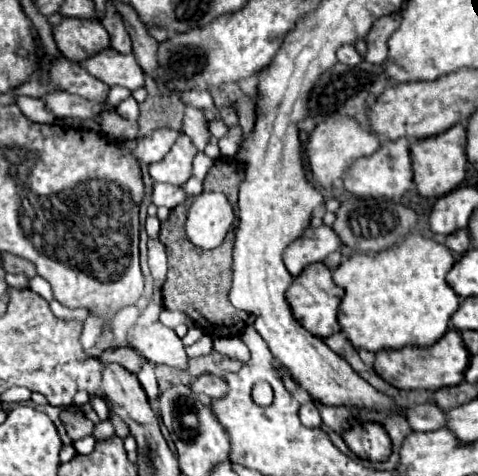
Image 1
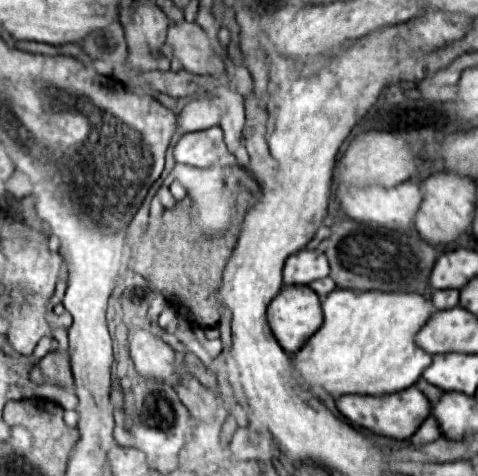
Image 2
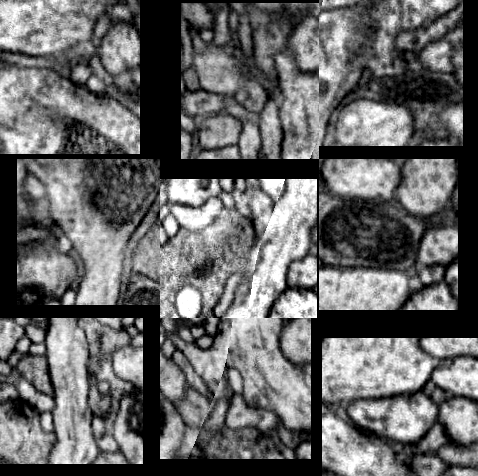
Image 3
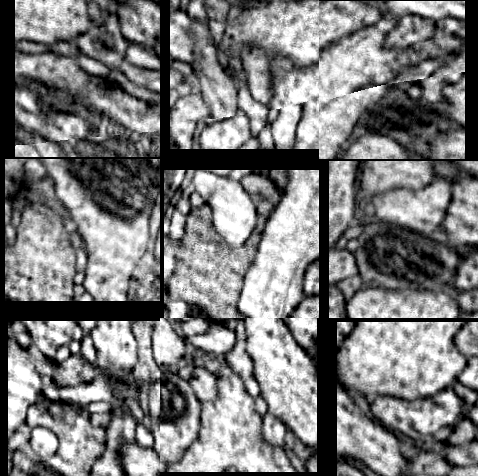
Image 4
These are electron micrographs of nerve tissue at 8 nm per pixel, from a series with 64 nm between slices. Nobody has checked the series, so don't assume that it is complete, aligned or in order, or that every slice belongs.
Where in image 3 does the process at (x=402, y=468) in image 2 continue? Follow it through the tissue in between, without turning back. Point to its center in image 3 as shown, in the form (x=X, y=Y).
(x=428, y=467)

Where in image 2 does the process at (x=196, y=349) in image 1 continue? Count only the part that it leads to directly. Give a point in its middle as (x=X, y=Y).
(x=312, y=108)

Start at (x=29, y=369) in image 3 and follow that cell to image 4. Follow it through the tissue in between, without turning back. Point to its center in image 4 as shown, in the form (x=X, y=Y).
(x=77, y=370)

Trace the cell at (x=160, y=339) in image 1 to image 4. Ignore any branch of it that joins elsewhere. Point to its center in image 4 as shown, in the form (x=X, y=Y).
(x=162, y=343)

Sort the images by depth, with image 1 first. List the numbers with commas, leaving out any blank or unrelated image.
1, 4, 2, 3

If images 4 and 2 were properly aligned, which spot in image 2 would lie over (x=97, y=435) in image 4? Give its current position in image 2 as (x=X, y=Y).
(x=73, y=433)

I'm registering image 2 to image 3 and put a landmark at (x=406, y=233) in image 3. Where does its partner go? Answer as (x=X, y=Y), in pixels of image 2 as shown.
(x=420, y=256)

